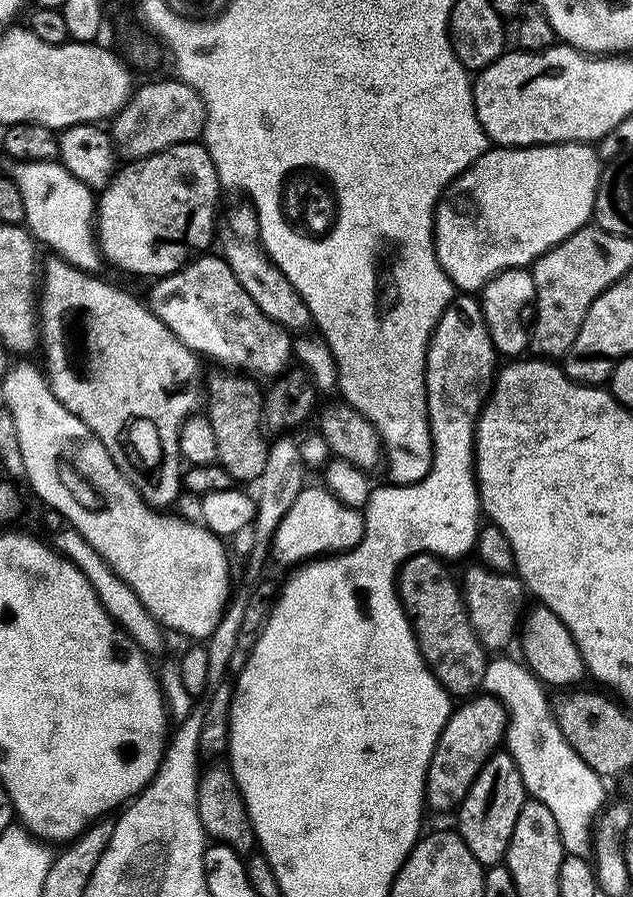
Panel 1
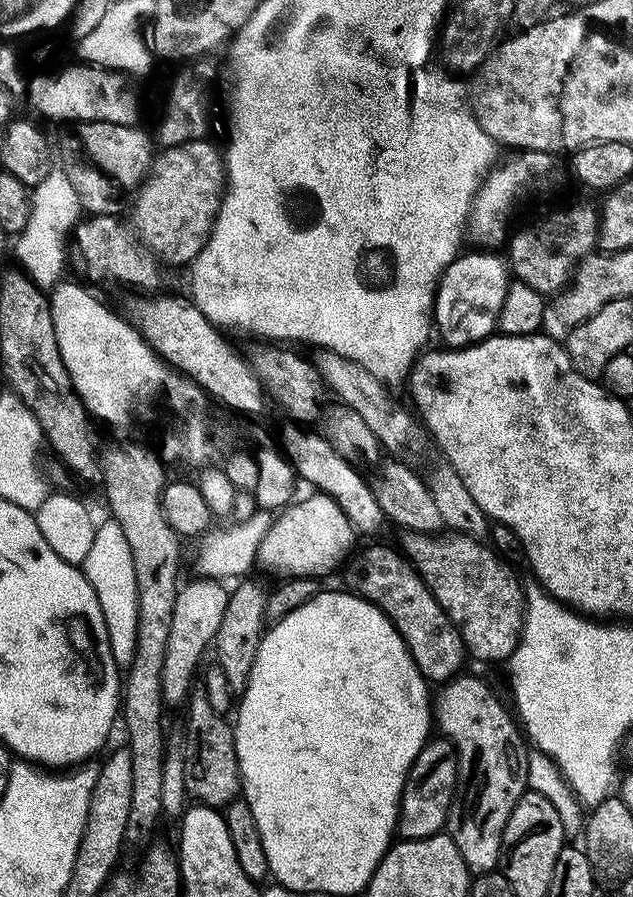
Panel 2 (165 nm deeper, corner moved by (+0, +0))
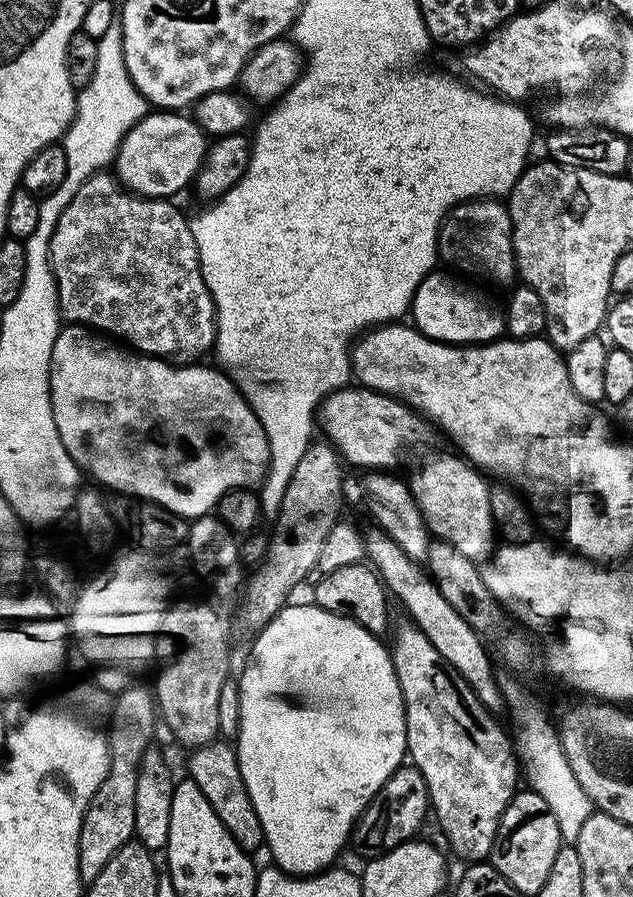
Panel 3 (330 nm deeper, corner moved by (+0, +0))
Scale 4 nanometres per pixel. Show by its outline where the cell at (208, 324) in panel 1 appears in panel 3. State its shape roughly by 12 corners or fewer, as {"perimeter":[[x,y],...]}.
{"perimeter":[[345,386],[318,421],[343,463],[392,470],[434,428],[403,400]]}

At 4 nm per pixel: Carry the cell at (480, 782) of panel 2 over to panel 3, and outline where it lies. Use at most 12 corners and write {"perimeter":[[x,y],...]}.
{"perimeter":[[420,628],[390,651],[407,755],[453,854],[487,861],[517,751]]}

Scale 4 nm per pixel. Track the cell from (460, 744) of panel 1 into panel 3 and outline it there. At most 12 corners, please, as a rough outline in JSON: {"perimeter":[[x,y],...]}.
{"perimeter":[[401,766],[364,808],[350,848],[365,861],[419,837],[426,778]]}

